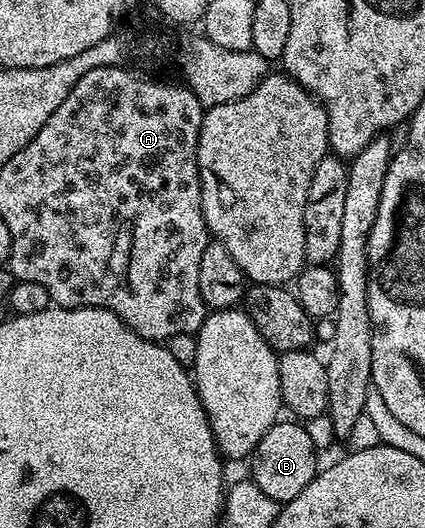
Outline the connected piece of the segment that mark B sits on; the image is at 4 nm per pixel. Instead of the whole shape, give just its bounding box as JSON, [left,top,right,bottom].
[250,419,318,502]

